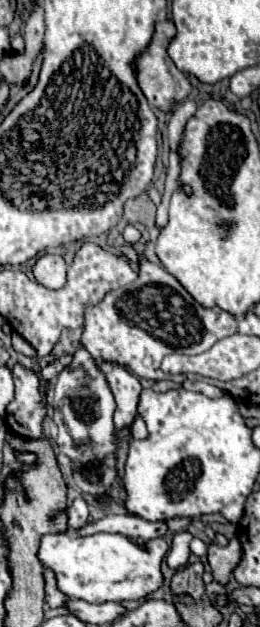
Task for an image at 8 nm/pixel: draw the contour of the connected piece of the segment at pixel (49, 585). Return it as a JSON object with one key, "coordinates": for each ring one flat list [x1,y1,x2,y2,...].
{"coordinates":[[44,570,44,590,46,590,46,604,50,608,58,608,58,606,64,606,66,604,66,596,60,594,60,590,56,590,56,578,52,578,52,570]]}

